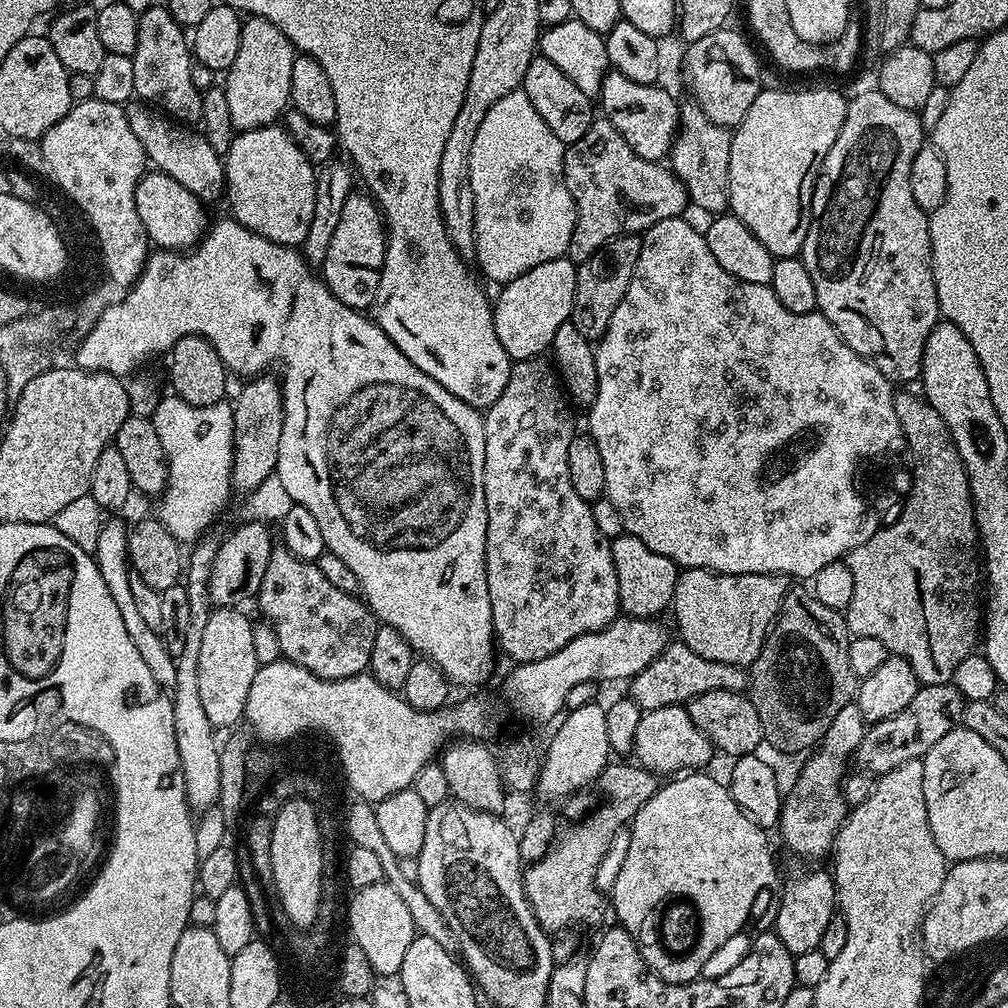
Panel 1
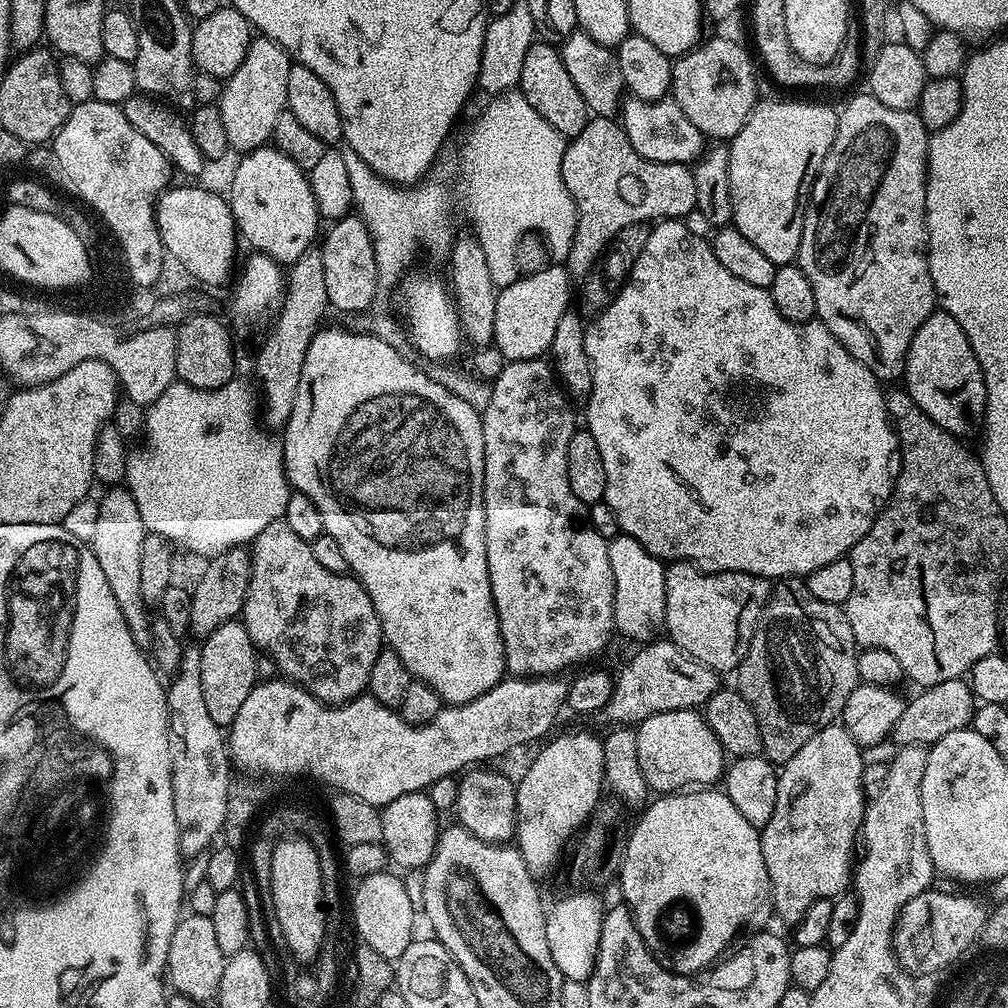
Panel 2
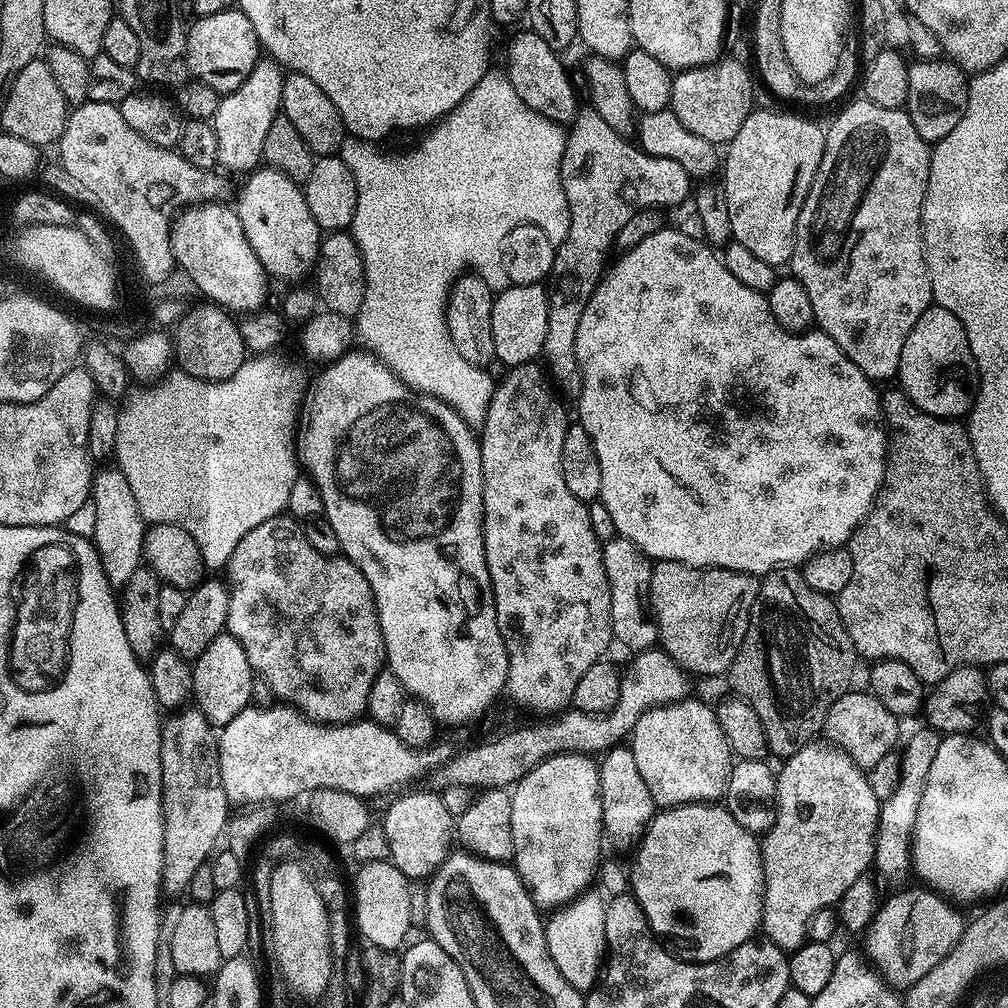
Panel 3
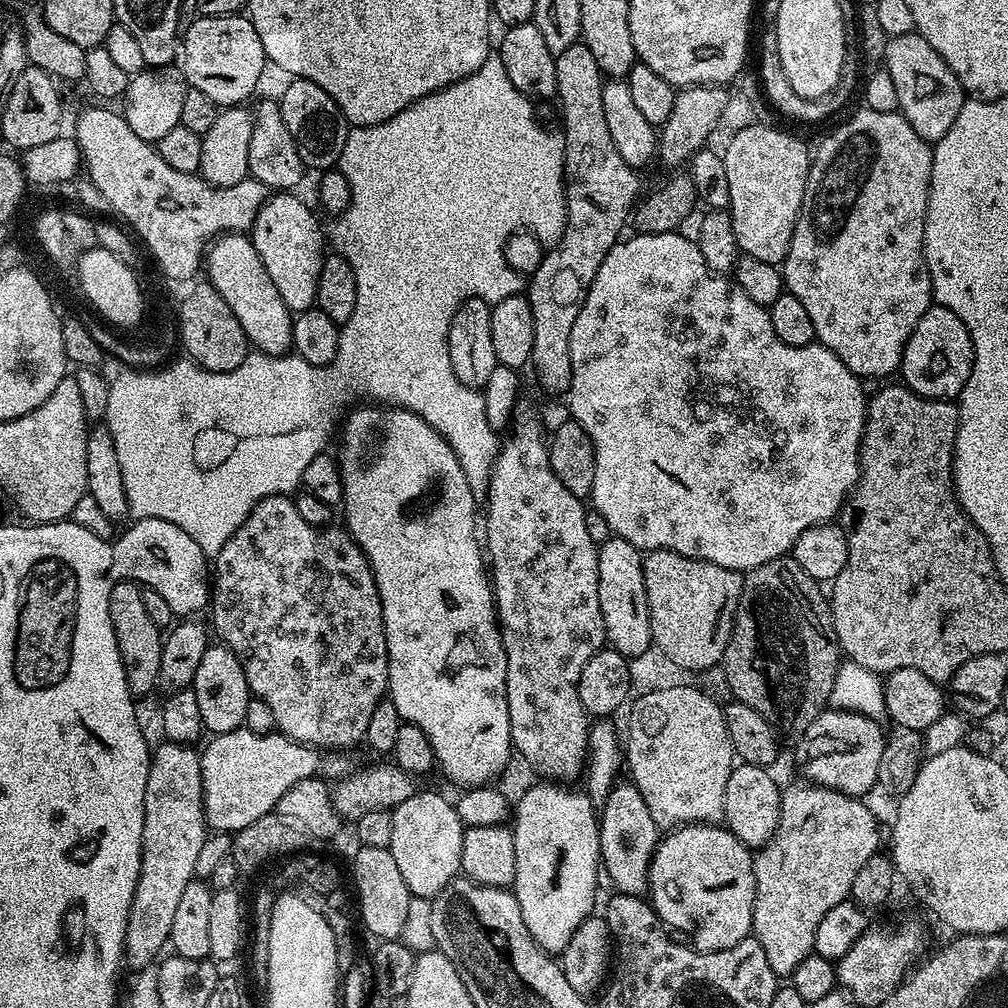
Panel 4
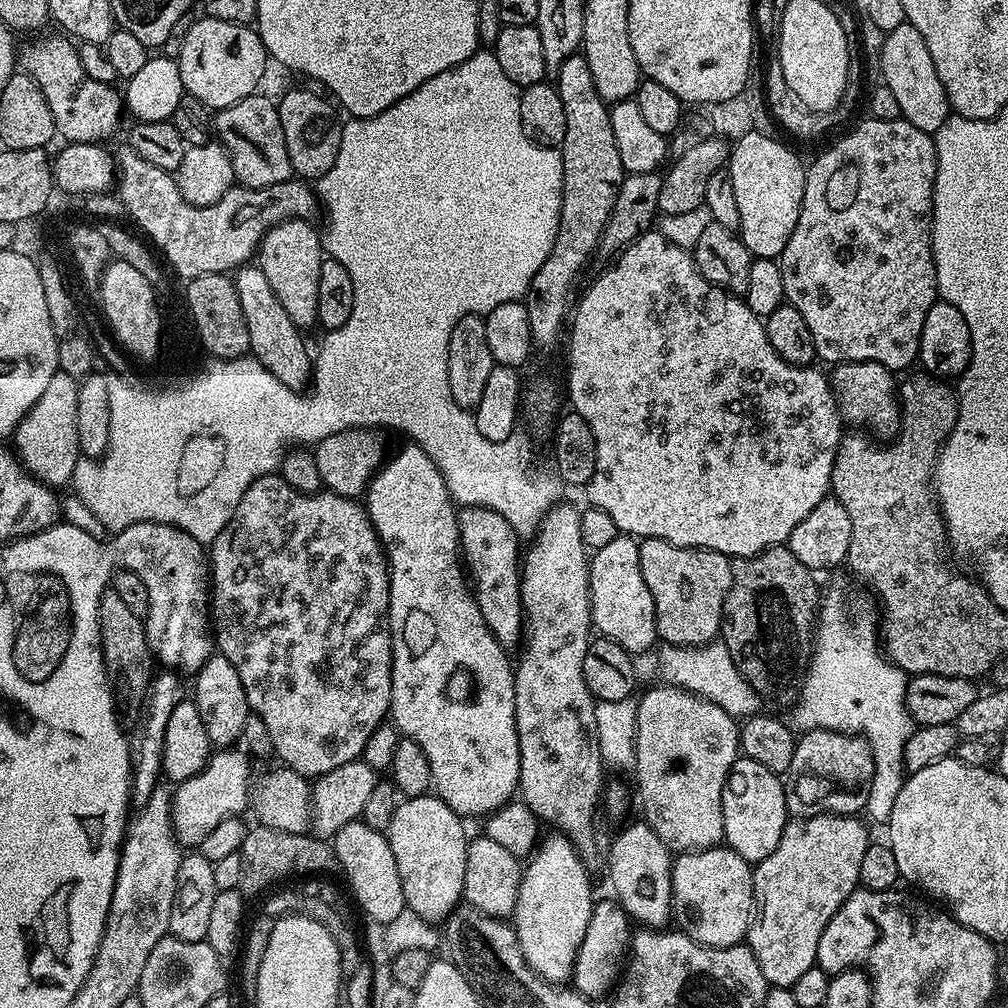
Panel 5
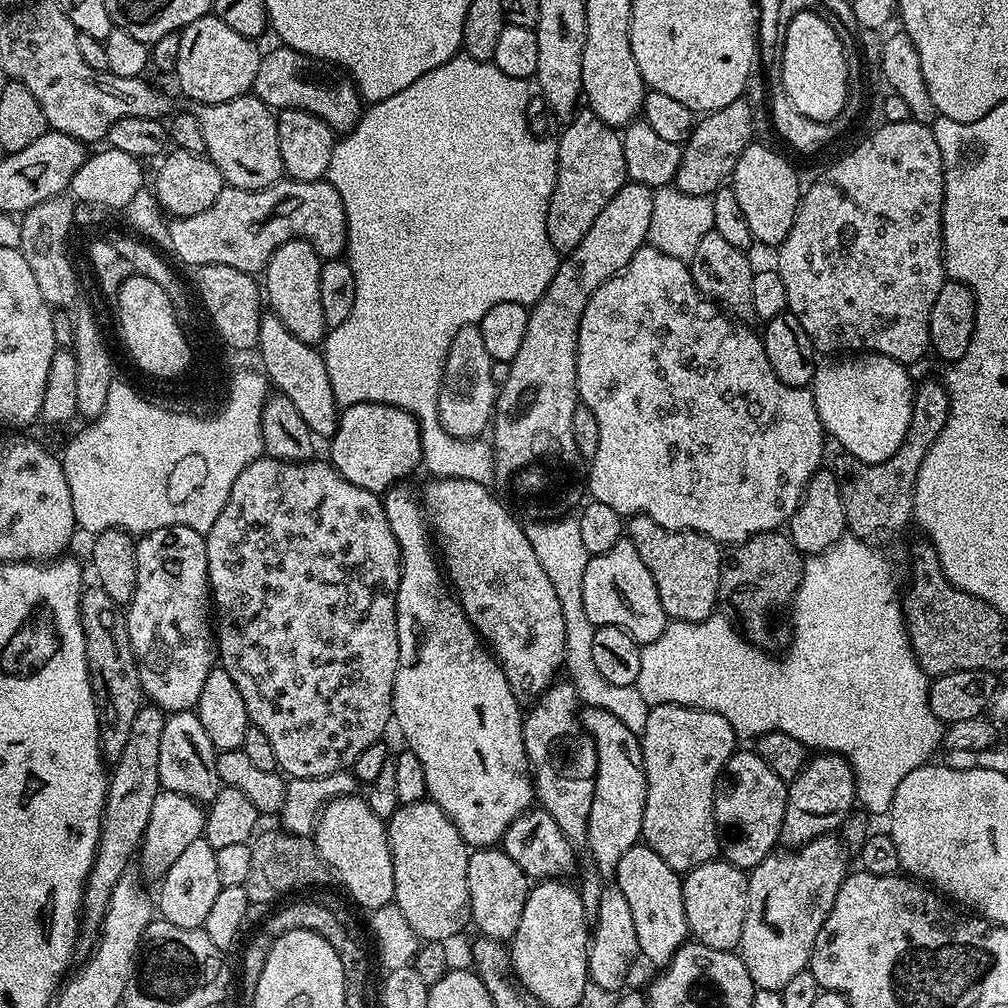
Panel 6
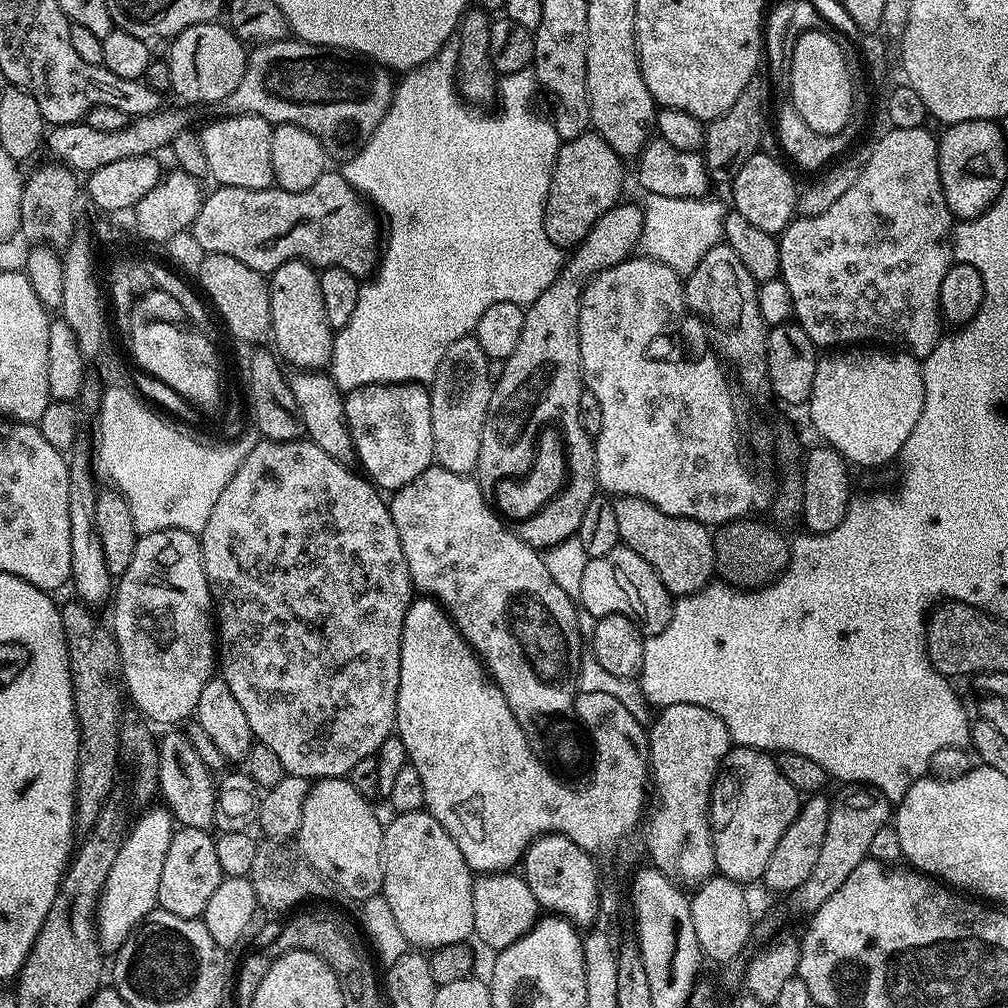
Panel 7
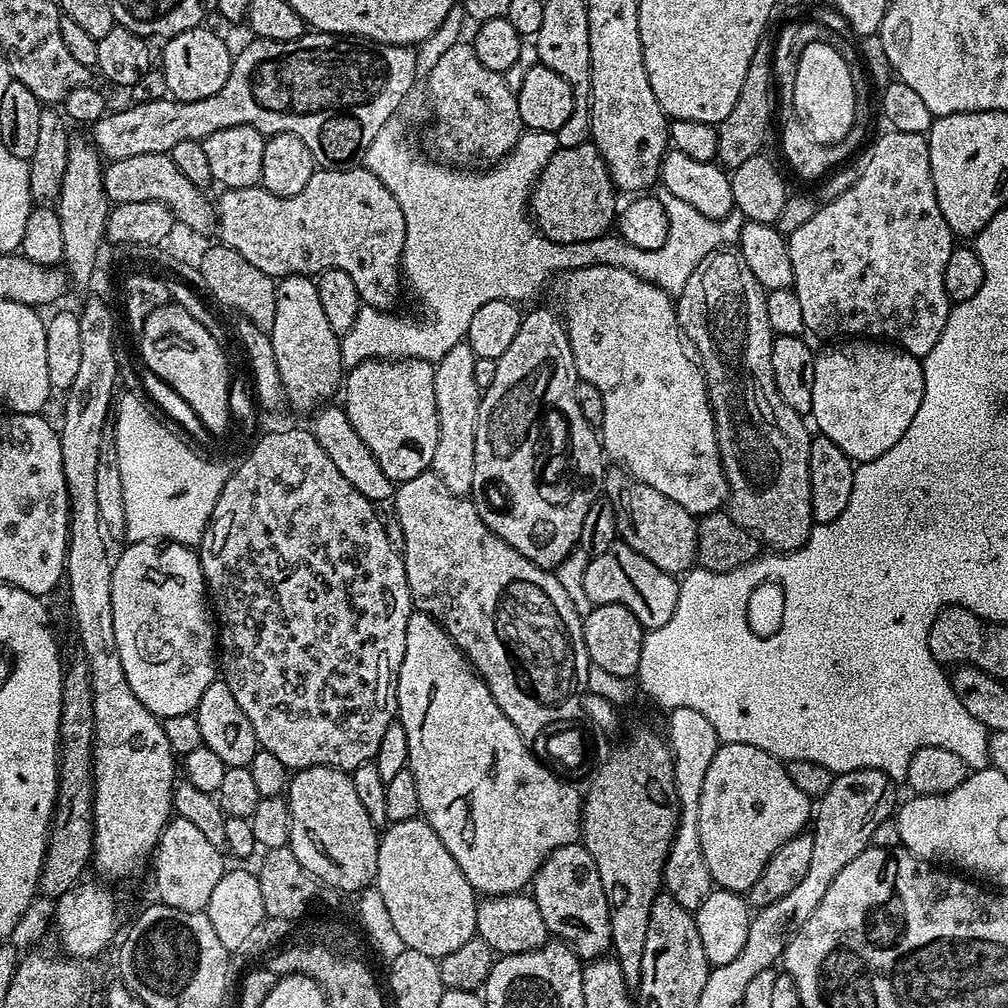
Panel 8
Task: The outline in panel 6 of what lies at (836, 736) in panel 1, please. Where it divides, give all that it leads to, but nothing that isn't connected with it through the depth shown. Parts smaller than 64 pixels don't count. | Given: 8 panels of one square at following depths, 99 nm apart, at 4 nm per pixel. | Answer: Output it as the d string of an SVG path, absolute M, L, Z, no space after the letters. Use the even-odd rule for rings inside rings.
M839 835L818 836L800 848L773 851L772 855L747 873L748 909L738 954L744 960L746 970L750 970L750 978L757 988L779 993L786 982L794 978L794 974L809 967L816 950L818 934L824 930L824 919L832 914L834 902L840 898L840 887L846 883L850 872L843 847L845 845Z

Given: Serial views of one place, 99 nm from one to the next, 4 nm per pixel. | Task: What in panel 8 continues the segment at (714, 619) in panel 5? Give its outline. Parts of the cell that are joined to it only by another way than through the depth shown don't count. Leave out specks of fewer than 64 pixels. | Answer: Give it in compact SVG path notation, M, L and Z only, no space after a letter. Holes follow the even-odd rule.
M612 466L604 473L603 495L614 506L614 518L619 539L628 544L642 558L654 562L658 570L679 577L696 564L696 543L698 542L697 517L687 512L678 502L658 494L654 486L646 486L635 480L619 466Z

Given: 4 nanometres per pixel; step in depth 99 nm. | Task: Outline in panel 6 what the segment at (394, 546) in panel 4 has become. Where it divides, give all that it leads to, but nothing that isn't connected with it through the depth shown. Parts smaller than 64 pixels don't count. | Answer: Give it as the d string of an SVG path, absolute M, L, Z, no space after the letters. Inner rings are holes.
M397 486L383 493L384 513L390 522L390 530L394 530L394 538L400 547L400 559L402 571L400 573L400 585L396 595L396 625L398 626L398 670L394 678L394 694L392 695L392 714L395 727L400 727L404 735L407 751L412 752L422 762L422 770L426 770L426 786L428 796L432 803L438 805L448 815L450 822L462 834L464 843L477 848L491 848L499 845L504 839L504 832L512 823L529 811L534 804L534 781L528 763L528 755L524 749L524 721L522 719L521 701L512 693L510 682L506 674L500 669L495 656L486 647L485 641L481 639L471 622L466 618L459 599L454 598L446 583L445 573L438 563L437 553L434 551L433 541L430 539L430 525L424 515L421 501L411 492L408 486Z

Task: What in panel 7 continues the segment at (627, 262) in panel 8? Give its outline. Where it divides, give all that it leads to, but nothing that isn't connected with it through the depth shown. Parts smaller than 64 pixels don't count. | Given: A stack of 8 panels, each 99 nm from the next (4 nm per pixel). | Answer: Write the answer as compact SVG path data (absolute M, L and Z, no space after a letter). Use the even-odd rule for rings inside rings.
M647 193L644 214L644 232L640 236L639 251L649 260L657 260L670 266L686 278L710 254L715 244L724 239L724 220L729 209L713 198L666 198L666 194Z

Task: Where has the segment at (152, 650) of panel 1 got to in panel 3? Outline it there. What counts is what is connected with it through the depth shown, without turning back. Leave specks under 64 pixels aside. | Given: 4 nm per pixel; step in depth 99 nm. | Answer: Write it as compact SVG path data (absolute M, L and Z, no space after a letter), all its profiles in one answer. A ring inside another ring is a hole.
M118 466L111 467L101 472L99 469L92 478L90 500L94 504L96 523L91 541L96 546L108 583L123 586L130 574L142 567L146 521L138 510L138 501L130 490L130 482L126 482L126 474L122 474Z

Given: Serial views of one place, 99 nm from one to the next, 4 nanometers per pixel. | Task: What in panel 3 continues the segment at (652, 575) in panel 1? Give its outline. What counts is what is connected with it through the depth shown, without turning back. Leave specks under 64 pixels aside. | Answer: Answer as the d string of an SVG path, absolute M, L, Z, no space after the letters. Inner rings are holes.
M617 538L603 545L606 578L610 586L610 618L615 643L625 644L629 653L646 652L658 640L658 629L652 615L650 574L653 561L634 542Z

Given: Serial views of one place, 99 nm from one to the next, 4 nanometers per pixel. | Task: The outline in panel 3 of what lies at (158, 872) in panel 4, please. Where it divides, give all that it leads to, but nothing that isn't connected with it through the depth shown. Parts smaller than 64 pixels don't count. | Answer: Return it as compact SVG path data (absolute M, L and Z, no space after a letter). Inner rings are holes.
M180 710L163 721L160 729L160 770L161 770L161 818L164 820L164 865L160 882L165 893L172 896L187 893L190 878L198 866L209 863L216 839L221 839L230 819L230 805L226 792L222 790L220 778L220 755L218 736L213 725L198 710Z

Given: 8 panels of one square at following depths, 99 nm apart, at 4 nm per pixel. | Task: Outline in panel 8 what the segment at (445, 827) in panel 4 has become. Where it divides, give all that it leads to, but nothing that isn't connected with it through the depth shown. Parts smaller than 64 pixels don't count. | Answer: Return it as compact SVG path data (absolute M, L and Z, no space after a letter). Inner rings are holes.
M423 818L398 820L383 829L374 887L386 902L398 938L410 950L439 958L466 946L476 936L478 893L466 882L454 854L442 846L442 838Z

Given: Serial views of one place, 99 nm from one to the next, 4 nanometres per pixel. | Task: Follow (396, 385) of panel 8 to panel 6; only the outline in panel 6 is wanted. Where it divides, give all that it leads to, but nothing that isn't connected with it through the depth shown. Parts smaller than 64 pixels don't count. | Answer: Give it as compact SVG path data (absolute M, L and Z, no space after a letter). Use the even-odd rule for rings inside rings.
M350 404L340 412L340 424L330 438L330 463L354 486L383 494L421 467L424 454L420 424L406 410L389 404Z

